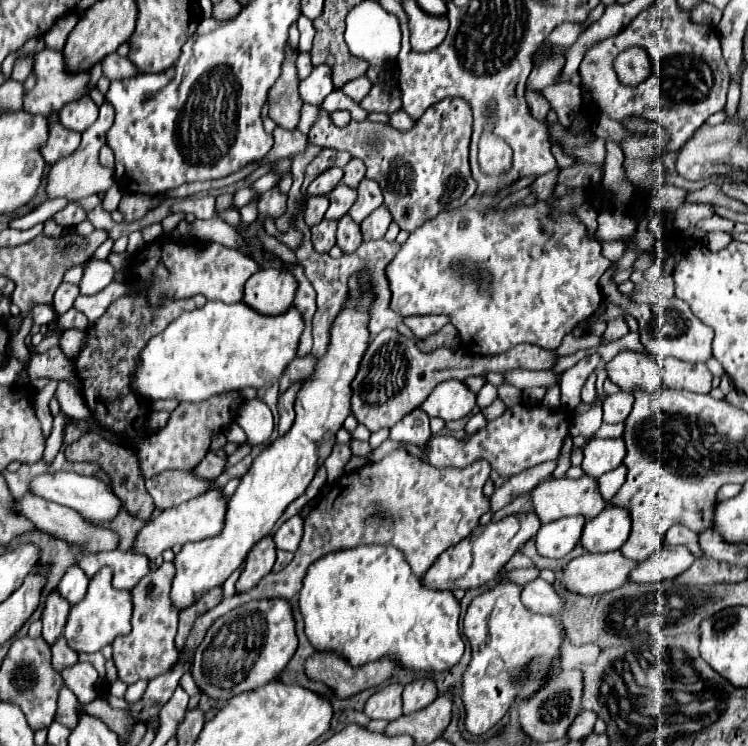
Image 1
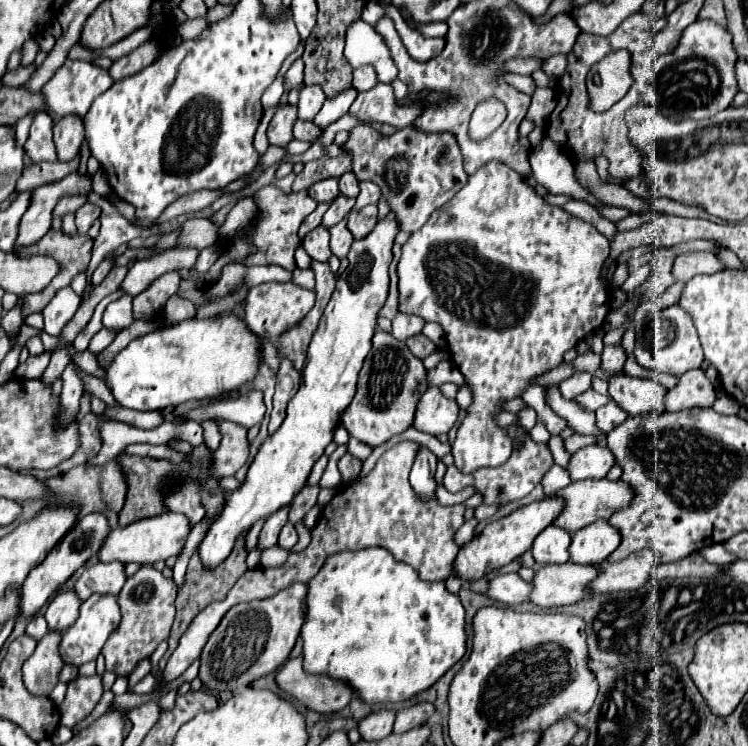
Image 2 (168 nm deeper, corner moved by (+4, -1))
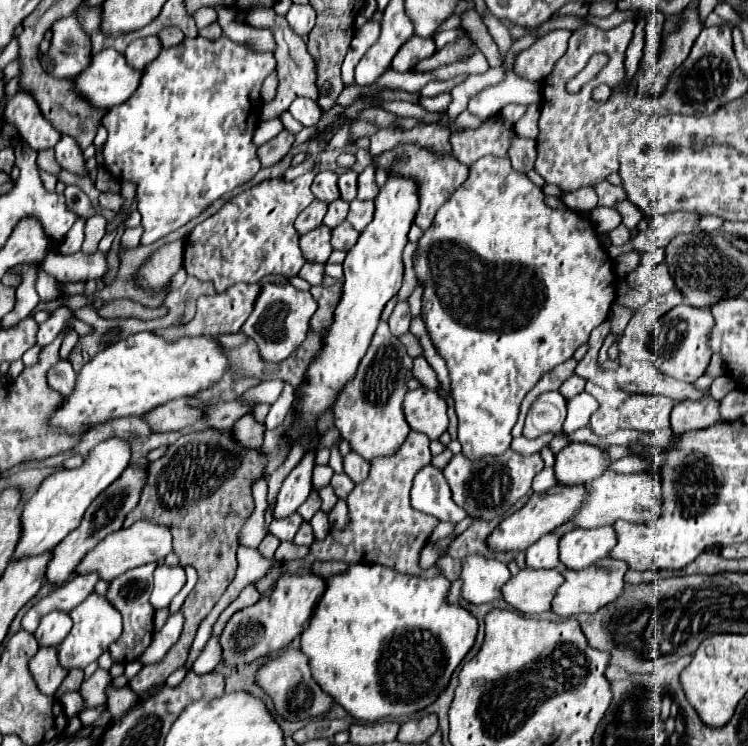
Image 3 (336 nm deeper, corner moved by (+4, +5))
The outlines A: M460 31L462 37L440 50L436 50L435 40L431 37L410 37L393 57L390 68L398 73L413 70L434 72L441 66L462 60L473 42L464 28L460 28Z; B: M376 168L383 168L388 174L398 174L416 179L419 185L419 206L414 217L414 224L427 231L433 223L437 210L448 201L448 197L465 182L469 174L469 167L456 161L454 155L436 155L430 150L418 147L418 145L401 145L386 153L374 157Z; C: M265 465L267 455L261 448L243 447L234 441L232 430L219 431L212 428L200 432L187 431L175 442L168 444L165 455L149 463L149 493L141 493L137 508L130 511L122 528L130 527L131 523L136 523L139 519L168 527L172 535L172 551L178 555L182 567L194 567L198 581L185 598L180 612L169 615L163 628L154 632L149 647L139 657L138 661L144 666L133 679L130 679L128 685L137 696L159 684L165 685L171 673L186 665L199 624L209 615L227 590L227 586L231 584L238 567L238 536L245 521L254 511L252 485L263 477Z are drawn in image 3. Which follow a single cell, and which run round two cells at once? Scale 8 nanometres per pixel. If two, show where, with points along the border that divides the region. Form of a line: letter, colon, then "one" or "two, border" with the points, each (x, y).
A: two, border (436, 52), (424, 58), (415, 69)
B: one
C: two, border (179, 612), (184, 620), (178, 638), (161, 660), (150, 662), (144, 666)

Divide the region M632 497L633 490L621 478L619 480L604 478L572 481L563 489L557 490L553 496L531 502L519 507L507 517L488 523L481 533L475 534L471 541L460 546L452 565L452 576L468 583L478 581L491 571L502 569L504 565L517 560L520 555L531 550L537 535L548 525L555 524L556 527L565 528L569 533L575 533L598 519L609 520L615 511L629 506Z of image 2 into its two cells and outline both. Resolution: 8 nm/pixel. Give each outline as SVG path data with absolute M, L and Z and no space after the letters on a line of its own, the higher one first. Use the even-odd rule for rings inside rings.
M621 478L619 480L584 479L572 481L563 489L557 490L552 497L562 499L564 503L563 510L556 515L553 524L556 527L565 528L569 533L575 533L580 531L582 527L590 526L598 519L609 520L615 511L621 510L621 507L629 506L632 502L633 490Z
M550 496L519 507L507 517L501 517L501 519L488 523L481 533L475 534L471 541L460 546L456 560L452 565L452 576L470 583L484 578L491 571L502 569L501 567L511 561L517 560L520 555L531 550L537 535L548 525L553 524L553 520L558 513L561 513L563 507L562 499Z

